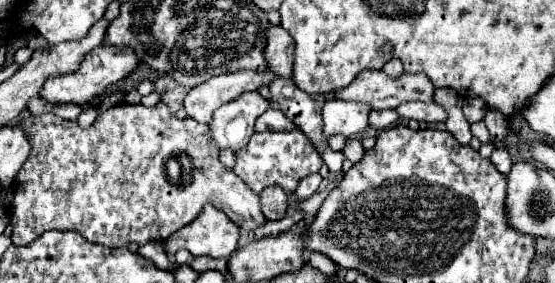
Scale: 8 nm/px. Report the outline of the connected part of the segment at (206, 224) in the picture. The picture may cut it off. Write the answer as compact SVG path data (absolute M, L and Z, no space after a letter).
M206 205L194 223L170 235L164 241L168 261L172 263L178 249L188 249L193 256L228 257L240 239L240 227L212 205Z

